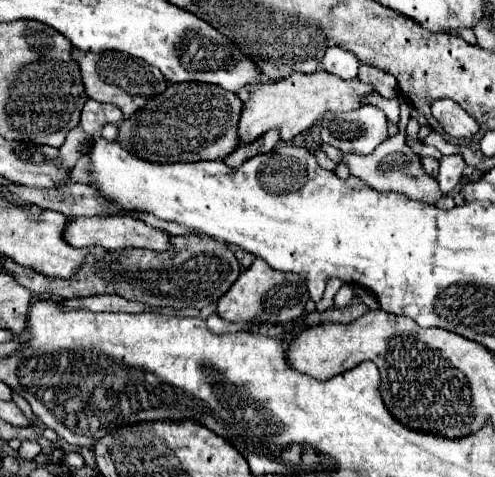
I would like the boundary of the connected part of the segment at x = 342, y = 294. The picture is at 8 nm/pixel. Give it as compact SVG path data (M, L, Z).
M344 285L344 287L336 293L336 297L334 297L334 307L346 307L346 305L352 301L352 297L354 297L352 287L350 287L350 285Z

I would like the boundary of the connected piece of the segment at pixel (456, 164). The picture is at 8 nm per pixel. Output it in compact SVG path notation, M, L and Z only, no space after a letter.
M450 155L450 157L440 159L440 173L438 173L436 181L444 195L452 193L454 187L460 183L464 167L466 167L466 163L464 163L462 155Z

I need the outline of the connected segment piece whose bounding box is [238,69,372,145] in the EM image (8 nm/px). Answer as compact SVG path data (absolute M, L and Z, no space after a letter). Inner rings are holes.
M316 71L312 75L292 75L288 79L276 83L264 83L250 89L250 99L242 107L242 115L238 121L238 139L240 145L248 145L262 137L264 133L276 129L280 133L280 141L290 141L298 133L310 129L316 121L324 117L326 111L352 111L360 107L360 97L372 91L370 85L360 83L358 79L344 81L336 79L336 75L328 75L326 71Z

